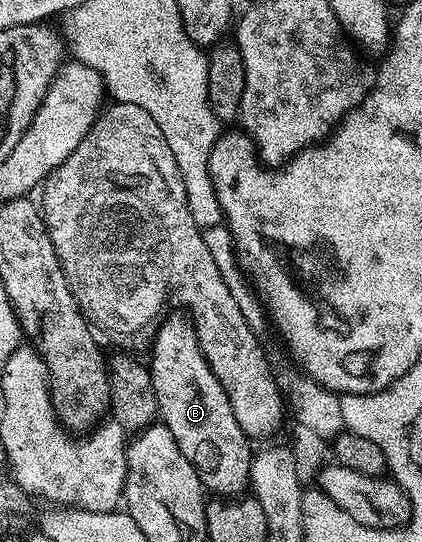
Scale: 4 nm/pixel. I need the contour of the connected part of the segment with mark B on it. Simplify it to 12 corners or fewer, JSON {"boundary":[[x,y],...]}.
{"boundary":[[192,319],[160,320],[160,422],[206,492],[240,496],[254,448]]}

